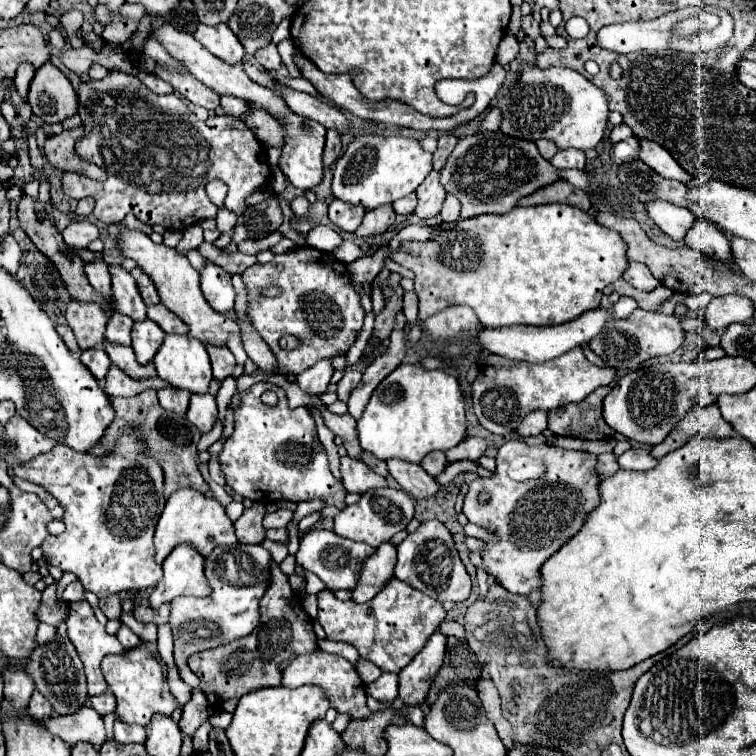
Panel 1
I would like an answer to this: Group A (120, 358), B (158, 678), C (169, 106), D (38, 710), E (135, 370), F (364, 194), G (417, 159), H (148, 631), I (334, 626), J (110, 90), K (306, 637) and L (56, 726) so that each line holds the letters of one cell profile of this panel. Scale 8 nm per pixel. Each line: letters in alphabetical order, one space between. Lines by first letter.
A E
B
C J
D
F G
H
I
K
L

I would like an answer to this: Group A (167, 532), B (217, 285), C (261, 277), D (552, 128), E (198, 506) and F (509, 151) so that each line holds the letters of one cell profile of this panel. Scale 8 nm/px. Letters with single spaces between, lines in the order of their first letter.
A E
B
C
D
F

